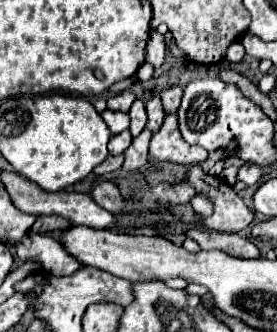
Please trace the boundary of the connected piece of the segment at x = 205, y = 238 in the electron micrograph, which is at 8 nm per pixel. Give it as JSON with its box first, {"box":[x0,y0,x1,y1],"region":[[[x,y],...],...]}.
{"box":[186,228,260,258],"region":[[[192,228],[186,232],[186,236],[196,240],[202,250],[222,250],[238,258],[258,258],[260,256],[260,250],[256,248],[256,244],[252,244],[248,238],[242,238],[238,234]]]}

